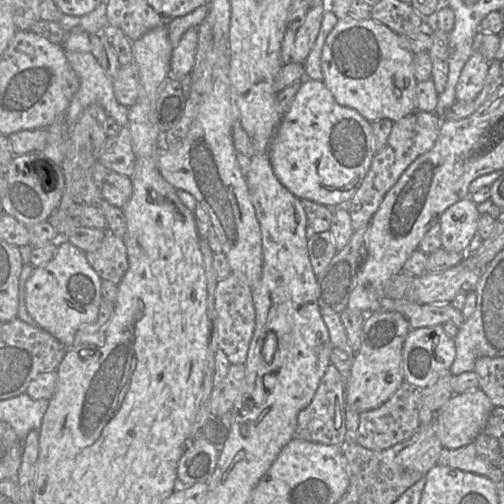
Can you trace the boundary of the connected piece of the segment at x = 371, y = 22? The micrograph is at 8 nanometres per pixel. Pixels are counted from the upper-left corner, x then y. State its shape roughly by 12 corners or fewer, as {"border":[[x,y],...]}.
{"border":[[348,14],[322,48],[335,101],[370,123],[416,110],[413,53]]}

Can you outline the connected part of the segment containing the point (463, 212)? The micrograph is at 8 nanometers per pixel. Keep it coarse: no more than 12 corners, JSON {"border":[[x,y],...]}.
{"border":[[470,196],[441,215],[442,248],[467,253],[480,214]]}

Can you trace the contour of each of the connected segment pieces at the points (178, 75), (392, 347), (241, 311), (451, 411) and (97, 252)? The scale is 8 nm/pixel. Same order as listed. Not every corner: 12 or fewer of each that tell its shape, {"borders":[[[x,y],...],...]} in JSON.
{"borders":[[[197,28],[183,34],[172,52],[169,78],[181,80],[195,63]],[[369,312],[346,381],[347,405],[379,408],[404,382],[410,331]],[[231,273],[215,291],[212,336],[245,364],[255,328],[252,287]],[[454,394],[436,419],[443,448],[470,444],[494,405]],[[106,232],[85,252],[102,280],[119,284],[128,269],[124,239]]]}

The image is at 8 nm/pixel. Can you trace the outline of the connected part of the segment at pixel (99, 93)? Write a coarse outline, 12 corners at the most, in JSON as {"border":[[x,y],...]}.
{"border":[[65,51],[80,82],[63,117],[75,124],[98,104],[120,127],[129,108],[91,51]]}

